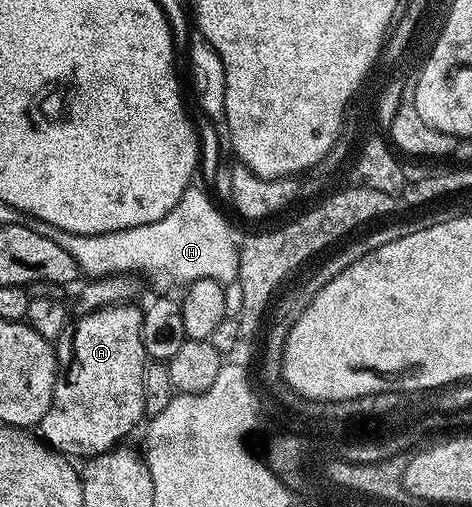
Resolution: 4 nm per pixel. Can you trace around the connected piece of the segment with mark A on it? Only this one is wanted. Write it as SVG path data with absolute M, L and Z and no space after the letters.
M123 305L103 306L99 310L83 314L75 326L75 335L71 338L71 367L64 378L62 375L56 381L55 398L37 427L42 441L64 456L79 457L79 460L101 456L106 450L113 450L120 445L126 439L123 437L139 421L144 421L143 409L147 406L147 364L149 365L142 338L144 311L140 307Z

